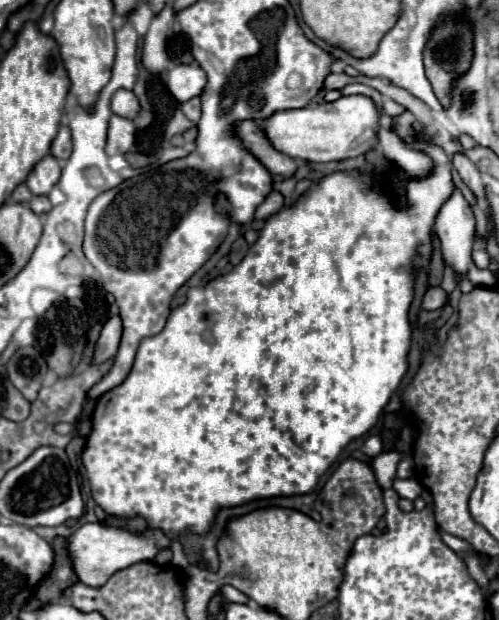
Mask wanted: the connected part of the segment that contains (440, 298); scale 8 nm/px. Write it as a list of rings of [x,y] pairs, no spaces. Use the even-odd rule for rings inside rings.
[[[440,286],[429,287],[426,291],[423,300],[422,308],[427,311],[433,311],[438,308],[438,305],[445,305],[448,301],[447,294]]]

